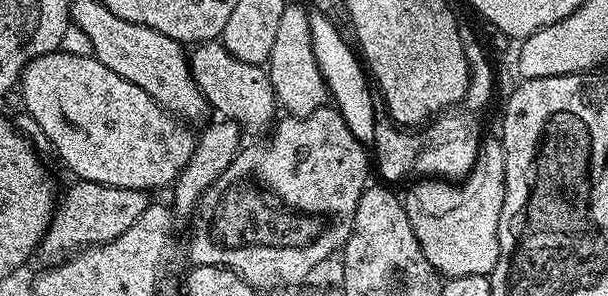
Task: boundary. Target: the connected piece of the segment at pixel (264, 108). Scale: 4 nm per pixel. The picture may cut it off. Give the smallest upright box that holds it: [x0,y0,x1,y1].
[189,39,277,133]

